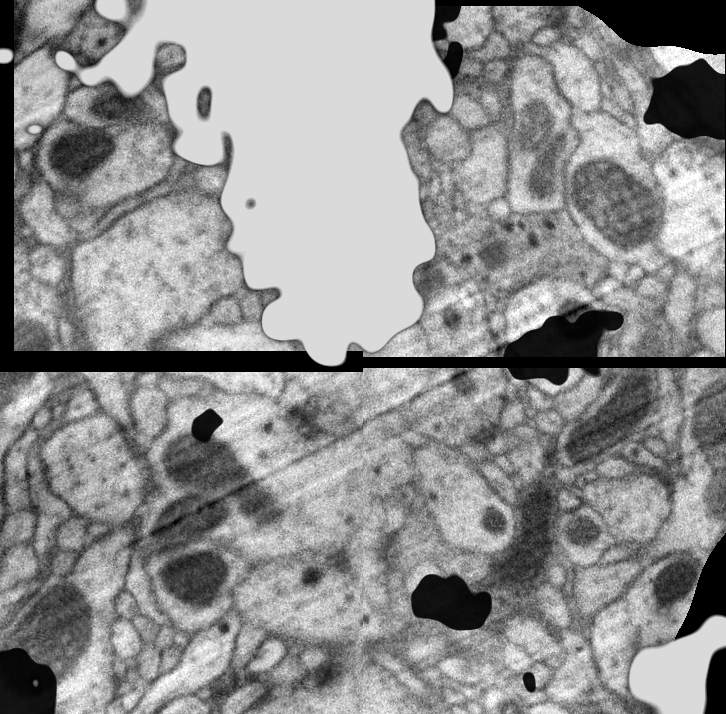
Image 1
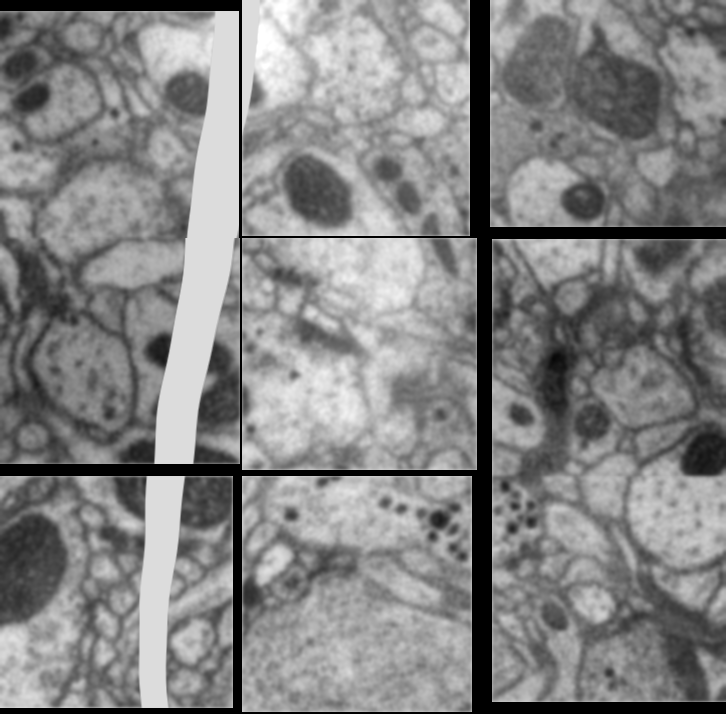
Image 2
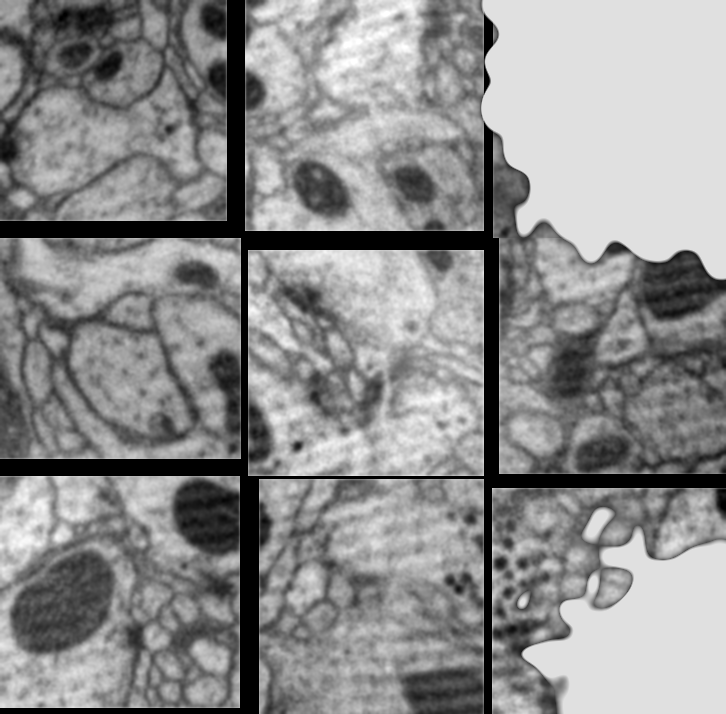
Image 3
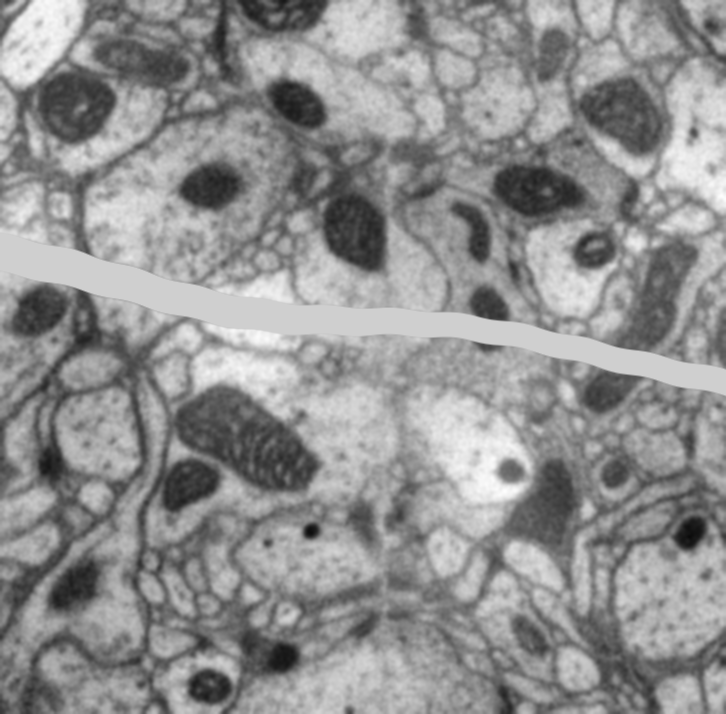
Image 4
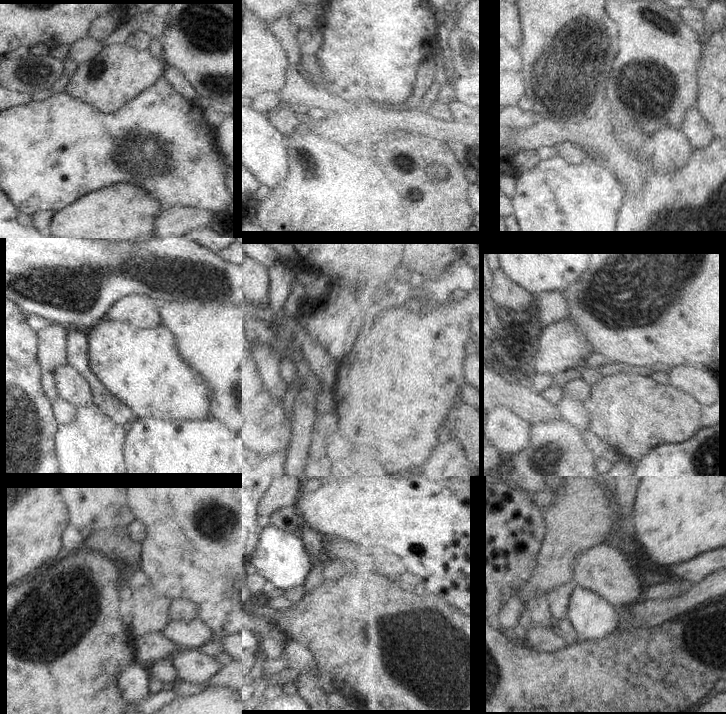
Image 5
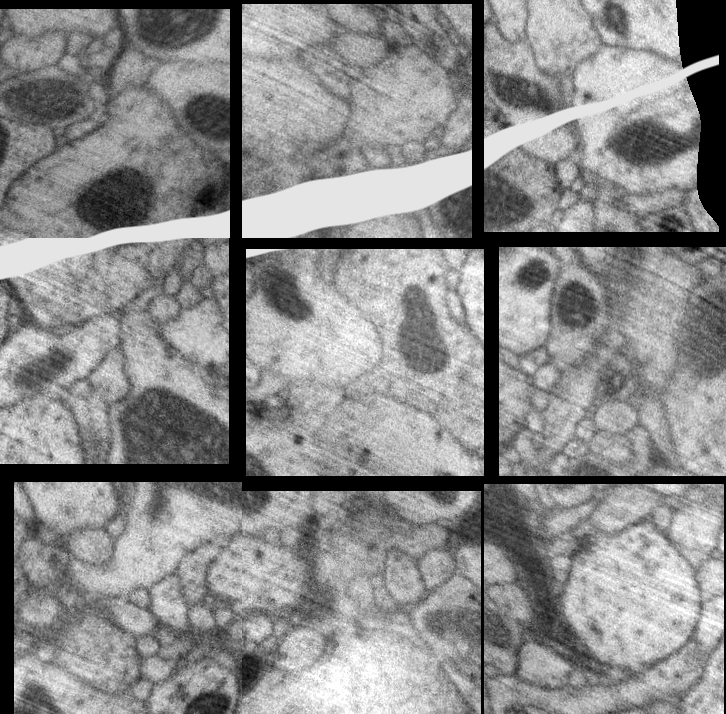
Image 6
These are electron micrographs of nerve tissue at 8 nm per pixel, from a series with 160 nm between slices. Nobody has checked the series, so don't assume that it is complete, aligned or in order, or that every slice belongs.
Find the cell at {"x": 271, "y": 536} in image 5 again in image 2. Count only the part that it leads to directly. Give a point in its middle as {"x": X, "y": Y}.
{"x": 278, "y": 556}

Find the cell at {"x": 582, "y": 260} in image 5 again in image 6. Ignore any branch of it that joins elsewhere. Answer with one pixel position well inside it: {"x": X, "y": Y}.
{"x": 516, "y": 288}

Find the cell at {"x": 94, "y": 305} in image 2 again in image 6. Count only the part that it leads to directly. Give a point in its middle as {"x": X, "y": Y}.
{"x": 110, "y": 381}

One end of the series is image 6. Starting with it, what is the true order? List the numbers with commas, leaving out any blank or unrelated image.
6, 4, 1, 2, 3, 5

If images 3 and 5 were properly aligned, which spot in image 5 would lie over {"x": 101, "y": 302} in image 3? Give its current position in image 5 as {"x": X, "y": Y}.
{"x": 112, "y": 299}

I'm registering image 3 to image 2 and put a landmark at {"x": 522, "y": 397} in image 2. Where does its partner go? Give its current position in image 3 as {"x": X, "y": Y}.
{"x": 536, "y": 414}

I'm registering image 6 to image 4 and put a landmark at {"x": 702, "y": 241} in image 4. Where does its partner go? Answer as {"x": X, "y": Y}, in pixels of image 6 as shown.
{"x": 628, "y": 220}

